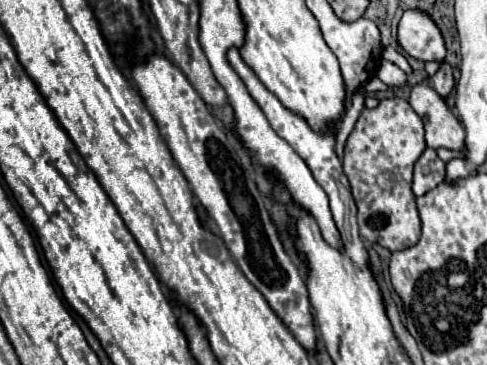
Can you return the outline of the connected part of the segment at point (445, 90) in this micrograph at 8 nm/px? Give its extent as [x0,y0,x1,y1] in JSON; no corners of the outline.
[431,63,455,99]

